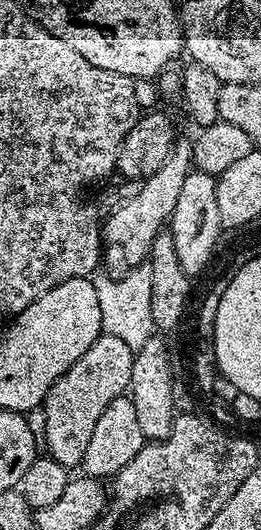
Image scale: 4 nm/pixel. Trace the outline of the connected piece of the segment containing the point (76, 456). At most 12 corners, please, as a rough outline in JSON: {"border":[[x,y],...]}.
{"border":[[104,334],[45,395],[44,451],[76,469],[135,350]]}

